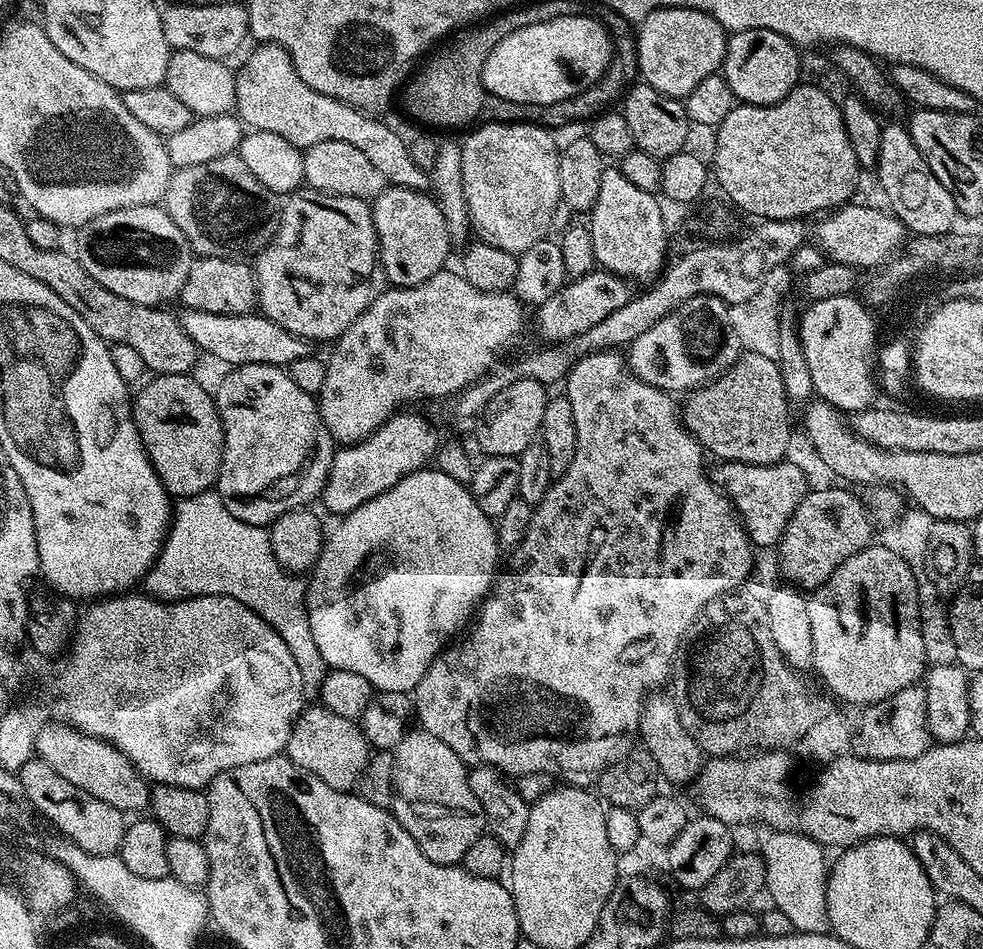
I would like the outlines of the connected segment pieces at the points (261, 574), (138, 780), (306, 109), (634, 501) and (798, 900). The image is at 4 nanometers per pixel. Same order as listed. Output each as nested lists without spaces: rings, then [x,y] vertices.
[[[209,490],[175,501],[168,537],[164,539],[164,545],[158,558],[152,563],[152,569],[144,577],[142,588],[147,595],[165,602],[189,600],[195,596],[225,596],[242,602],[242,606],[254,610],[254,614],[258,614],[280,635],[282,642],[290,646],[290,654],[294,654],[294,662],[298,662],[298,674],[302,674],[305,697],[319,697],[320,687],[330,669],[322,654],[318,654],[318,646],[314,646],[305,581],[299,575],[285,572],[278,558],[274,558],[268,528],[259,524],[247,524],[234,518],[230,510],[222,506],[222,498],[216,495],[215,491]]]
[[[51,722],[41,732],[35,733],[35,755],[51,766],[57,774],[62,774],[66,782],[78,786],[78,790],[86,790],[86,794],[94,794],[94,798],[102,798],[109,806],[114,806],[125,814],[140,814],[150,804],[150,784],[141,776],[136,765],[119,752],[112,744],[87,736],[67,722]]]
[[[280,44],[256,46],[245,58],[244,65],[238,68],[235,111],[249,129],[278,134],[301,150],[318,142],[350,142],[350,146],[358,146],[358,150],[374,162],[389,185],[415,192],[424,192],[429,187],[429,173],[414,166],[405,137],[400,137],[390,125],[383,124],[380,121],[383,119],[359,112],[346,102],[318,94],[318,90],[306,86],[306,82],[298,78],[290,54]]]
[[[616,350],[591,352],[588,356],[584,356],[578,361],[576,367],[568,372],[566,377],[567,384],[566,394],[570,398],[570,406],[574,406],[574,430],[578,430],[578,447],[574,449],[574,462],[570,462],[570,466],[564,476],[557,476],[553,479],[551,486],[546,490],[546,494],[542,498],[542,502],[533,507],[532,517],[530,518],[530,530],[526,530],[526,538],[522,538],[522,542],[511,553],[512,561],[508,564],[508,572],[501,571],[497,575],[492,591],[488,593],[486,599],[479,605],[478,615],[474,620],[476,629],[473,630],[472,636],[466,637],[461,644],[453,643],[451,646],[445,647],[444,651],[434,658],[434,662],[426,670],[426,674],[422,674],[422,682],[418,682],[418,686],[414,690],[414,716],[417,721],[420,719],[419,727],[423,731],[434,734],[434,738],[439,738],[440,741],[446,742],[446,746],[450,746],[450,750],[454,750],[454,754],[458,754],[458,758],[471,767],[486,764],[508,776],[517,776],[522,773],[550,773],[554,778],[562,776],[566,779],[563,781],[575,787],[588,788],[597,783],[602,773],[613,765],[614,762],[620,761],[626,753],[633,751],[634,737],[640,730],[640,715],[644,709],[646,697],[657,690],[663,689],[660,688],[663,684],[667,685],[669,683],[670,677],[674,672],[674,665],[681,655],[682,645],[685,643],[688,633],[692,630],[692,623],[698,618],[698,614],[702,609],[711,600],[716,600],[719,596],[726,596],[729,592],[737,591],[743,585],[740,583],[751,574],[754,545],[749,540],[748,531],[744,529],[736,507],[732,505],[732,501],[728,499],[725,492],[721,492],[716,487],[706,468],[704,472],[706,453],[695,436],[684,427],[684,417],[681,409],[678,407],[678,404],[672,401],[675,400],[673,393],[664,392],[661,388],[655,388],[646,382],[642,382],[628,369],[627,359]]]
[[[769,824],[757,825],[756,842],[759,855],[766,866],[766,894],[772,898],[773,907],[778,908],[786,918],[790,919],[793,929],[804,933],[824,933],[830,930],[829,910],[826,908],[826,884],[828,861],[824,856],[823,845],[799,832],[782,832],[772,828]]]

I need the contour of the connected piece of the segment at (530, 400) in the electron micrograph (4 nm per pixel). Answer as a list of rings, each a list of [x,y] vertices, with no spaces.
[[[519,380],[506,390],[494,394],[478,417],[480,425],[476,428],[476,444],[484,451],[485,457],[515,456],[519,457],[526,446],[537,439],[542,422],[542,410],[546,406],[550,392],[537,380]]]

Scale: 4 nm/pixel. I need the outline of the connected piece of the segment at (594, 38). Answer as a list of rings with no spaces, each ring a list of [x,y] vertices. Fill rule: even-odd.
[[[579,14],[525,26],[490,51],[481,70],[484,91],[507,102],[553,104],[576,96],[604,77],[611,64],[612,35],[603,19]]]

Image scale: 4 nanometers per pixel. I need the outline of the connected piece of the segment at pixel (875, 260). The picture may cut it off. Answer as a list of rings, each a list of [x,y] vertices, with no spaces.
[[[849,202],[829,211],[821,219],[825,220],[814,228],[814,240],[829,261],[849,264],[850,267],[857,270],[865,270],[864,268],[876,270],[887,264],[905,247],[906,229],[904,223],[892,215],[891,211],[885,210],[883,207],[881,207],[882,209],[871,208],[868,204],[856,203]]]

